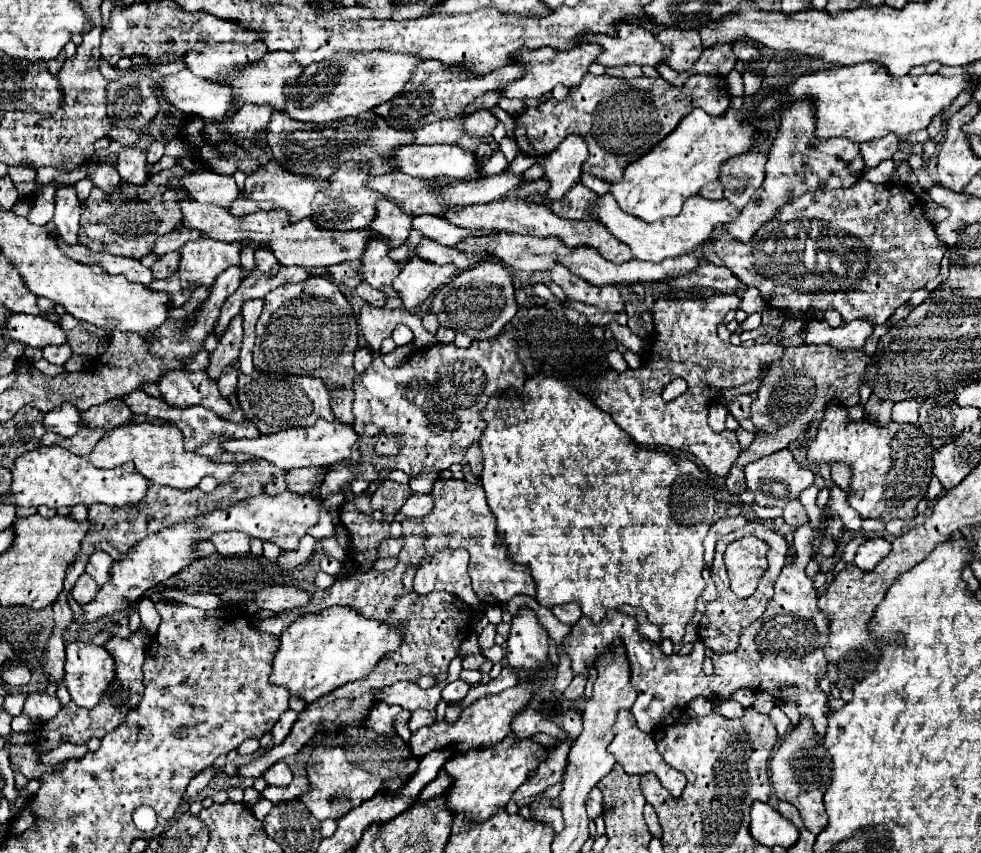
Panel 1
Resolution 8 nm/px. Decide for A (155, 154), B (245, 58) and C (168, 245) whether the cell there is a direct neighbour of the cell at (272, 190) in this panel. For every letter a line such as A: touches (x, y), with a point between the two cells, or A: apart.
A: apart
B: apart
C: apart

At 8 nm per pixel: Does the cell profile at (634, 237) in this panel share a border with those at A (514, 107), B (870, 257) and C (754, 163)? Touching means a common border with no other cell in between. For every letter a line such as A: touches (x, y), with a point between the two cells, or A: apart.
A: apart
B: touches (713, 229)
C: touches (732, 204)

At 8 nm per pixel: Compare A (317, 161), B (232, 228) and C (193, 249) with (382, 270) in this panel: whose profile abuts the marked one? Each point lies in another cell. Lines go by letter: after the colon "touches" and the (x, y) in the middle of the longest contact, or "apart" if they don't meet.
A: apart
B: touches (366, 247)
C: apart

